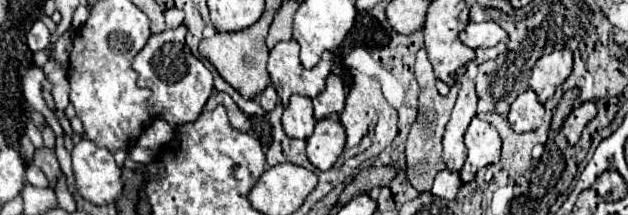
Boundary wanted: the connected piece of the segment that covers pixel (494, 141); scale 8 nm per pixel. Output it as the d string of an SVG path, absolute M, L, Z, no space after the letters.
M477 116L471 120L471 124L465 132L465 146L469 150L469 156L459 172L463 182L471 182L479 168L499 162L501 138L489 122L479 120Z

